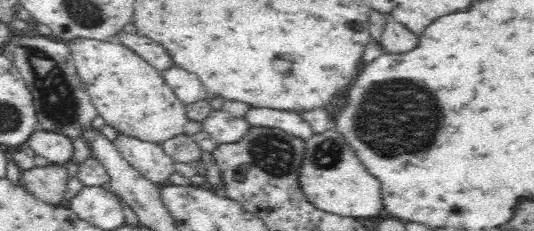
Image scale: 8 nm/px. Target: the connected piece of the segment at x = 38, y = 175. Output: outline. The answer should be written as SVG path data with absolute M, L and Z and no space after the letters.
M44 164L43 167L35 166L29 170L21 170L20 174L20 185L35 198L52 205L58 205L65 198L70 176L63 165Z

